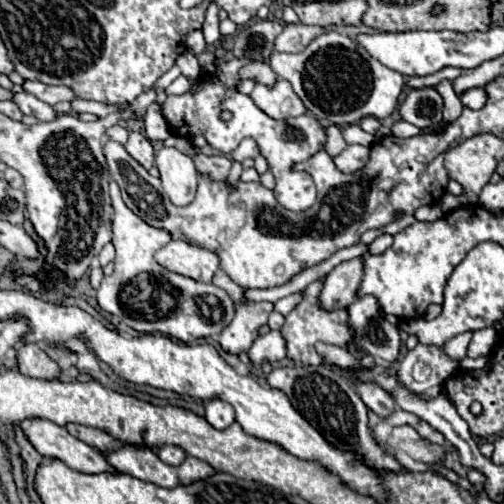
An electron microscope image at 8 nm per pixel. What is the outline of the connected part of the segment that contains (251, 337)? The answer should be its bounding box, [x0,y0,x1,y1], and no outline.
[218,301,274,355]

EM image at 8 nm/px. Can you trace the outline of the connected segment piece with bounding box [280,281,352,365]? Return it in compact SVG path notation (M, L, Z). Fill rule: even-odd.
M314 281L310 283L306 289L304 289L304 299L302 303L290 311L286 315L286 323L284 327L280 329L282 335L286 337L286 349L288 349L288 357L296 363L304 363L304 365L320 365L322 359L318 357L314 345L318 341L324 341L324 343L330 343L330 345L338 345L338 347L348 347L350 345L350 337L352 337L352 331L348 327L348 315L344 309L340 311L324 311L318 307L318 293L322 289L322 283L320 281Z

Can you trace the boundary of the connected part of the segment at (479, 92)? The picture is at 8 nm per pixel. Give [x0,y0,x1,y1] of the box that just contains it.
[460,89,488,109]

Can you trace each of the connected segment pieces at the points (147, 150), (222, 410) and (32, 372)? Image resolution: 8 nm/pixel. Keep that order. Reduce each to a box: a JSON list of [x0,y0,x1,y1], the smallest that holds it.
[[124,133,154,169],[206,399,234,429],[18,343,60,379]]

